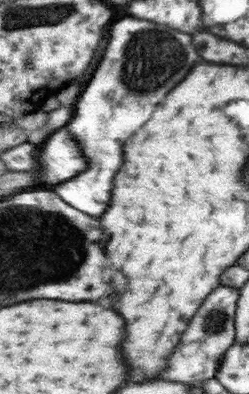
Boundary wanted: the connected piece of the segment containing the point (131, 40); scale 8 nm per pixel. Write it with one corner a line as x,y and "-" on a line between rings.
124,18
112,26
100,68
74,105
76,110
66,126
90,160
88,172
51,187
68,204
90,216
104,216
110,206
114,176
124,164
124,144
150,120
166,94
200,62
192,40
193,35
181,30
139,18

